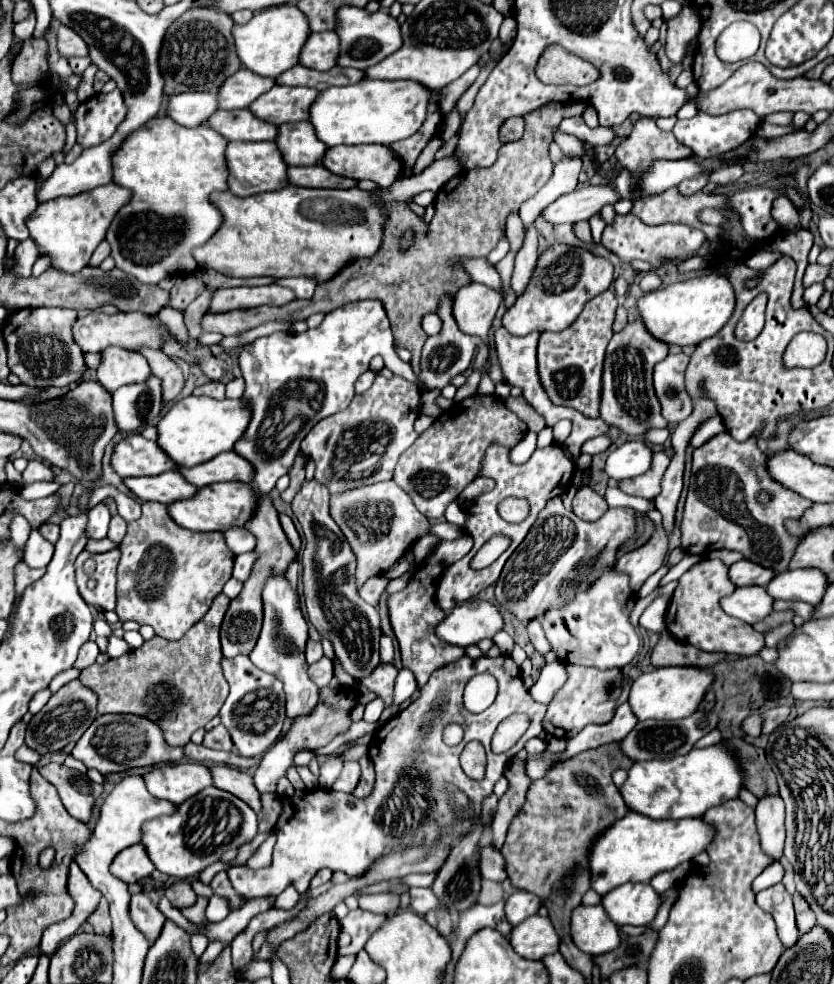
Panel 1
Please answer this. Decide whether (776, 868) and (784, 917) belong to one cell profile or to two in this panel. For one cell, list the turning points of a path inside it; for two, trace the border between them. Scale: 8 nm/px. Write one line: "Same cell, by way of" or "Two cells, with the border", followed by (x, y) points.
Two cells, with the border (755, 894), (758, 894), (760, 891), (768, 889), (768, 887), (773, 887), (774, 885), (777, 885), (778, 883), (782, 882)

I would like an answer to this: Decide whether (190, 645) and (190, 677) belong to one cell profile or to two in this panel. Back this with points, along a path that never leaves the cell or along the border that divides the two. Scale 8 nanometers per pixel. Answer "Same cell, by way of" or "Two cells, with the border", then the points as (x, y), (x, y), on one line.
Same cell, by way of (190, 662)

